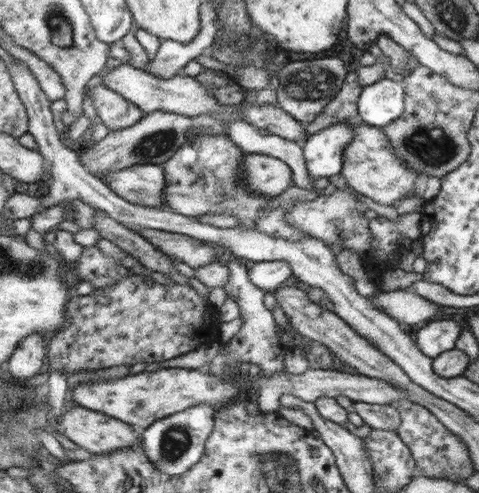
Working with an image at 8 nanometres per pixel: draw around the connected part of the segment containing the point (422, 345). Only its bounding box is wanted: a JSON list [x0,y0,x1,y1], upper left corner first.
[415,319,462,359]

